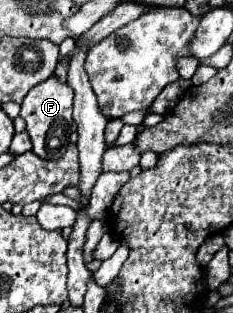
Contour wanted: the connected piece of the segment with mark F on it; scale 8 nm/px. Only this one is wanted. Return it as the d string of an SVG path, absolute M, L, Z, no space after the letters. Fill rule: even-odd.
M48 77L46 81L38 83L30 93L24 97L22 113L20 117L26 121L26 131L32 139L32 151L42 159L58 159L66 153L66 147L70 143L68 135L72 129L72 87L62 83L58 77Z

